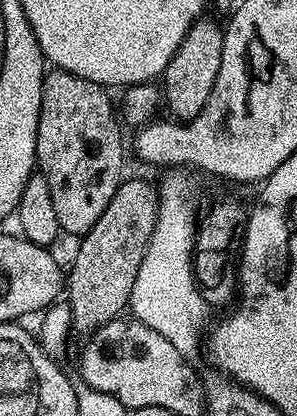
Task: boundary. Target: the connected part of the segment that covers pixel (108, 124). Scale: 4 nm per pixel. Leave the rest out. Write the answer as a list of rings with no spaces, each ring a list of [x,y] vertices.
[[[56,67],[50,68],[45,75],[37,128],[36,168],[47,179],[47,187],[51,187],[51,203],[55,203],[55,215],[59,218],[59,227],[65,235],[84,235],[91,231],[123,180],[121,168],[125,165],[127,149],[126,146],[125,149],[121,146],[121,129],[117,126],[119,113],[118,110],[117,113],[113,110],[109,93],[110,90],[104,85]]]

